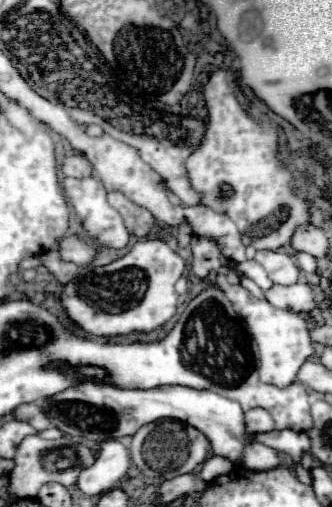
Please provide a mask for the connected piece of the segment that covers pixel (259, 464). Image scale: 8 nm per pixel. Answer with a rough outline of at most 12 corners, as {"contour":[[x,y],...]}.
{"contour":[[250,441],[242,467],[268,471],[280,465],[280,455]]}

